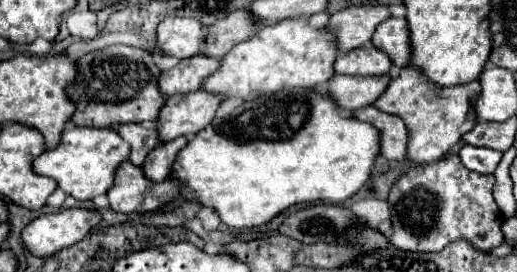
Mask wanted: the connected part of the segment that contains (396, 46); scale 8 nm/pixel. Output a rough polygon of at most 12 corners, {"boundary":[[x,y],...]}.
{"boundary":[[385,19],[371,43],[393,65],[411,57],[405,19]]}

